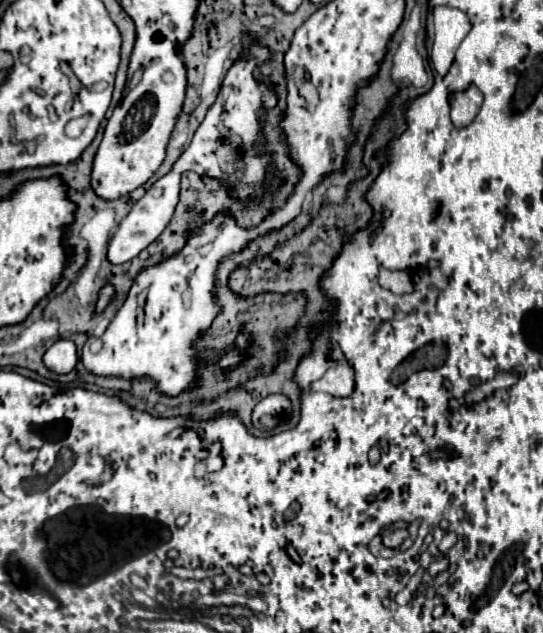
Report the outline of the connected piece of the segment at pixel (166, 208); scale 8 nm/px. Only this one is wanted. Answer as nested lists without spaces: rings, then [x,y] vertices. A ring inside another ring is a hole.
[[[170,171],[168,175],[164,175],[162,179],[158,179],[144,193],[144,197],[140,201],[134,203],[134,207],[130,209],[130,213],[126,215],[126,219],[118,225],[114,237],[108,243],[108,259],[112,263],[126,263],[126,261],[134,259],[142,249],[146,249],[152,241],[158,239],[158,235],[170,223],[170,219],[174,215],[174,209],[178,205],[178,183],[180,183],[180,177]]]

